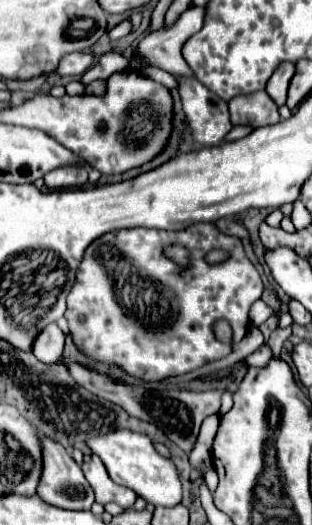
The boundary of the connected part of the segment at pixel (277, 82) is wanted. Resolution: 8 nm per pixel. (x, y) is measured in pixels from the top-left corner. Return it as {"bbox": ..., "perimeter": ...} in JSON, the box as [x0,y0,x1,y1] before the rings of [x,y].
{"bbox":[265,61,295,105],"perimeter":[[[285,61],[285,63],[281,63],[281,65],[275,69],[275,73],[269,77],[265,91],[269,93],[269,97],[271,97],[277,105],[285,105],[287,85],[289,85],[293,73],[295,73],[295,65],[289,63],[289,61]]]}

